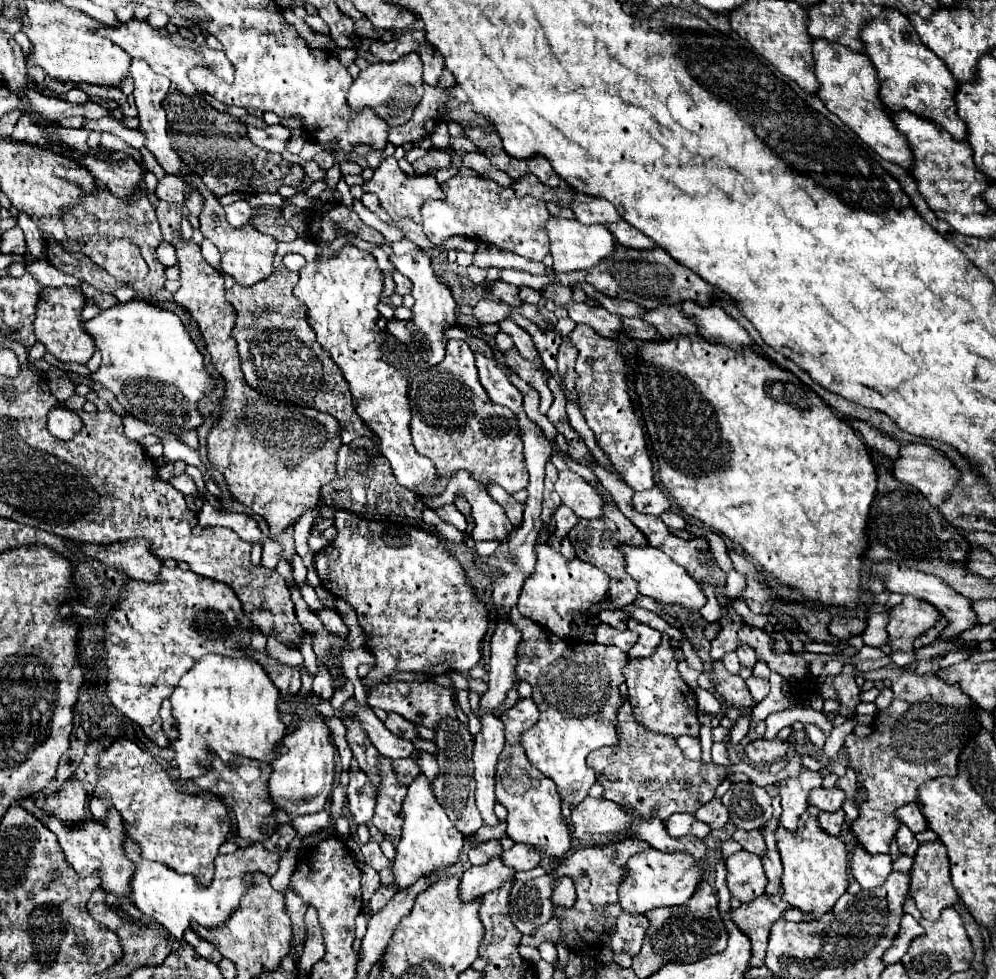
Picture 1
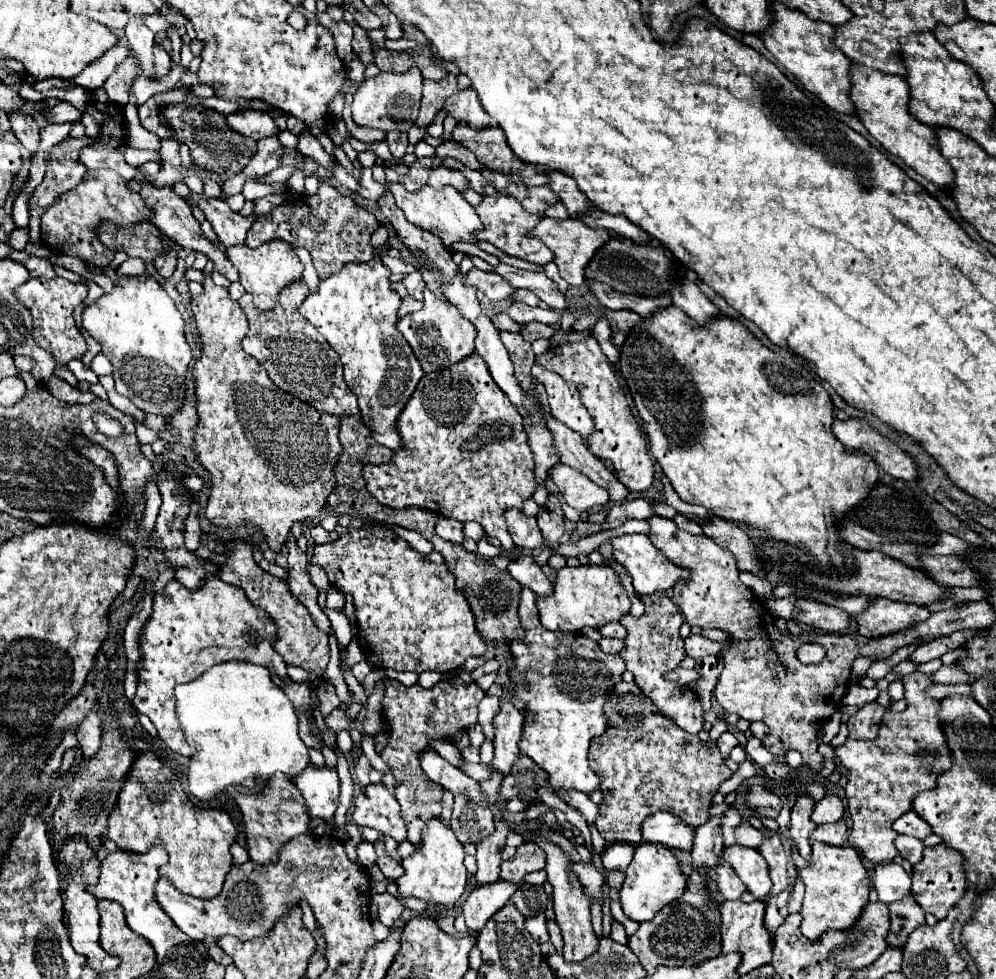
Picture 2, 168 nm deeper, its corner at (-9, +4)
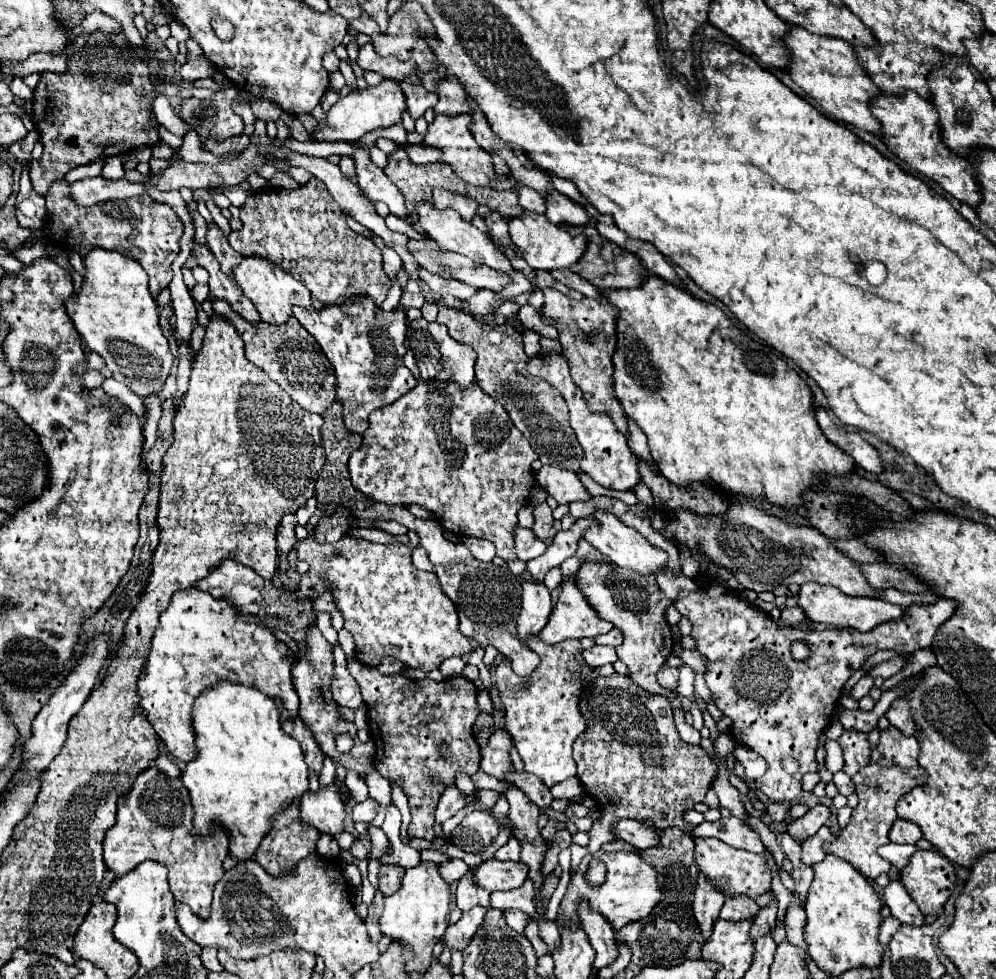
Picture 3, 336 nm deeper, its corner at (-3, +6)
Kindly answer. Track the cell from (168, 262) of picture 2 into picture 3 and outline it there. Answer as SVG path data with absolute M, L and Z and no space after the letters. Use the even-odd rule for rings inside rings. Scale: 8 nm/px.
M65 180L54 182L45 199L47 228L51 230L49 242L53 246L59 244L63 252L75 248L81 256L85 256L93 248L127 252L135 260L139 260L143 270L147 272L149 292L153 294L153 298L157 298L159 292L169 286L173 278L171 264L179 254L179 240L183 236L183 222L167 204L155 202L145 194L145 202L143 196L129 200L99 202L97 206L91 206L91 212L87 212L87 208L75 204L69 198L69 184Z

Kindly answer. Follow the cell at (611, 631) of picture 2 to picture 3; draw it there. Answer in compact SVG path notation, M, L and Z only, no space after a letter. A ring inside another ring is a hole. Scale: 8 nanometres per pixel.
M613 628L611 632L607 632L607 634L599 636L599 638L595 640L595 644L607 644L607 646L613 646L613 648L617 648L617 646L621 644L621 632L619 632L617 628Z

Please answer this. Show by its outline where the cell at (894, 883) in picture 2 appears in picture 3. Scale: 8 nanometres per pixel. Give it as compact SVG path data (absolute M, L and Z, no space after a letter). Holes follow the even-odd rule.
M889 882L889 886L885 888L885 904L901 924L909 926L925 924L925 916L911 902L911 896L905 892L905 886L901 882Z

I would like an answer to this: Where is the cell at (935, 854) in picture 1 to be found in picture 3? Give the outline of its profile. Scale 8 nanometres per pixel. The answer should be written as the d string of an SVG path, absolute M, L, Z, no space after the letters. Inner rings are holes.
M917 850L901 870L901 882L919 910L929 916L937 914L955 888L953 864L935 850Z

